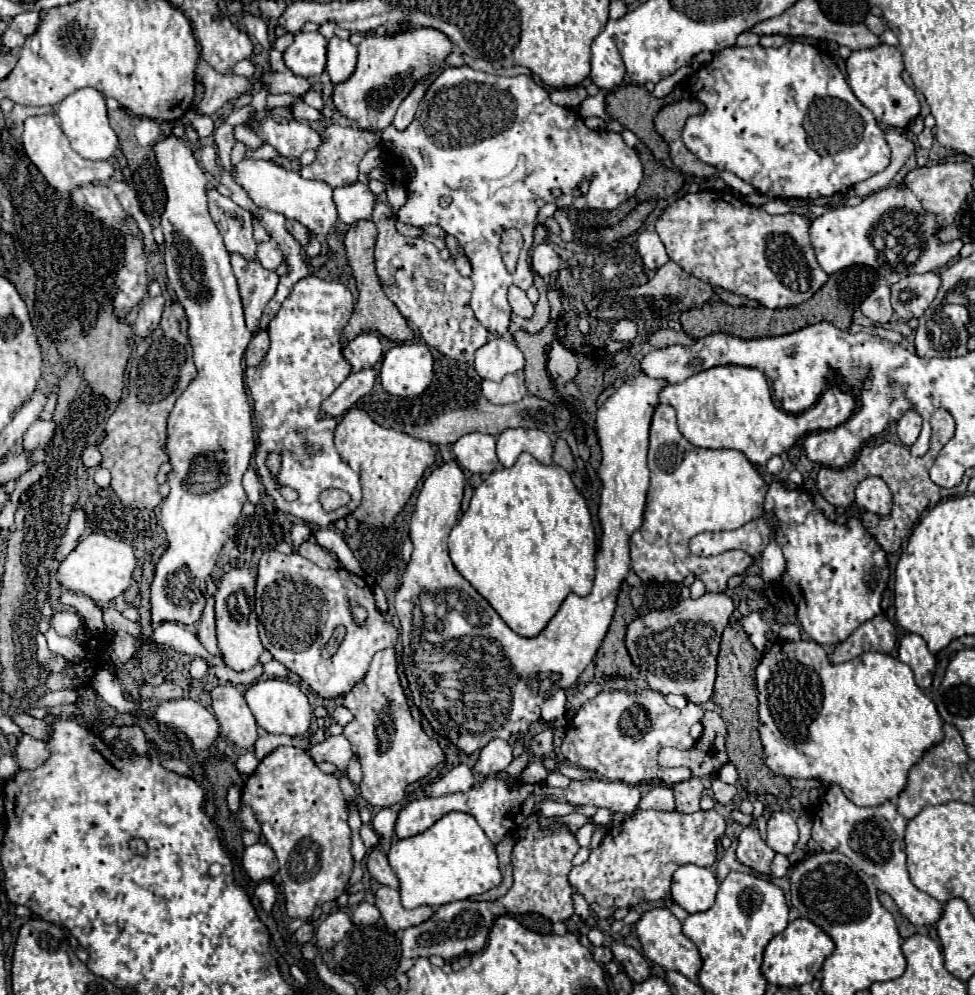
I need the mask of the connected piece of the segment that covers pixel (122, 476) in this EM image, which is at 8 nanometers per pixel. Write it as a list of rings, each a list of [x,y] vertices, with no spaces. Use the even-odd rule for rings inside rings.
[[[171,304],[165,308],[153,334],[137,346],[129,370],[129,394],[109,416],[105,424],[105,438],[97,446],[103,454],[101,466],[111,472],[111,488],[121,502],[148,510],[159,506],[161,494],[155,482],[155,472],[163,462],[167,462],[163,452],[167,438],[167,416],[195,374],[197,370],[193,366],[191,344],[187,340],[185,312],[179,304]]]

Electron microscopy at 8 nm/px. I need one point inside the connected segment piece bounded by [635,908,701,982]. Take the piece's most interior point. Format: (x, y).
(659, 932)

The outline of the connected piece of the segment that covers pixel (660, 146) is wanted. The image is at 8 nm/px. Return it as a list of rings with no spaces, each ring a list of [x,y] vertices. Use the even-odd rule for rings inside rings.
[[[627,84],[607,94],[605,98],[607,114],[617,120],[623,128],[635,132],[657,160],[669,156],[669,146],[655,130],[655,114],[661,110],[659,98],[649,94],[643,86]]]

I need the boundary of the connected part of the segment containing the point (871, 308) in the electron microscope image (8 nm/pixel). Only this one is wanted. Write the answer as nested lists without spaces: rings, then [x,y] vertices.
[[[879,284],[861,304],[861,312],[877,324],[889,322],[893,308],[889,302],[889,284]]]

